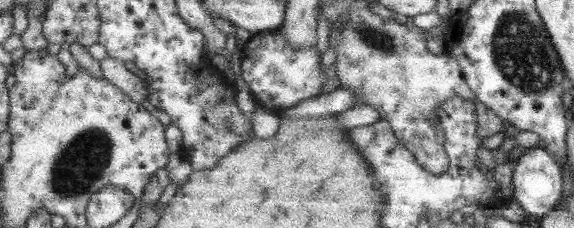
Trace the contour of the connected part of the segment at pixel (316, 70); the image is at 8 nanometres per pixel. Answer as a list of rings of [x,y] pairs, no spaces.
[[[270,29],[255,33],[242,49],[242,77],[249,85],[251,97],[269,110],[270,108],[287,108],[296,106],[303,100],[318,97],[328,76],[322,72],[320,54],[316,47],[293,48],[281,29]]]

